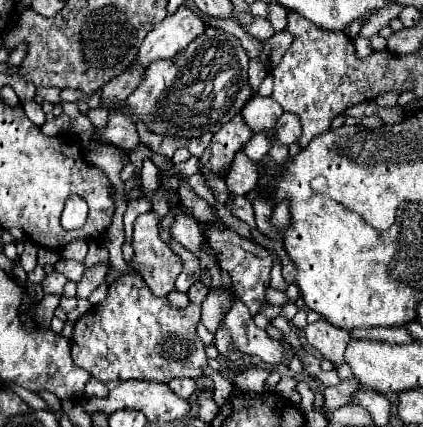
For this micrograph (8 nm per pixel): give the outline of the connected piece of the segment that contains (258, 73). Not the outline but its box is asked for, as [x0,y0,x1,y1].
[249,59,267,93]

